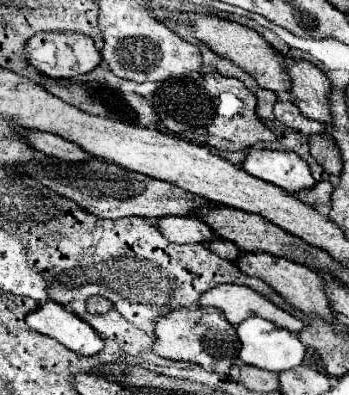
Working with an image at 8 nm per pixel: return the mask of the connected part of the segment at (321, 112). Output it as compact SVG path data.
M292 60L286 64L290 76L290 100L300 108L306 118L330 124L328 94L332 90L326 74L308 60Z

